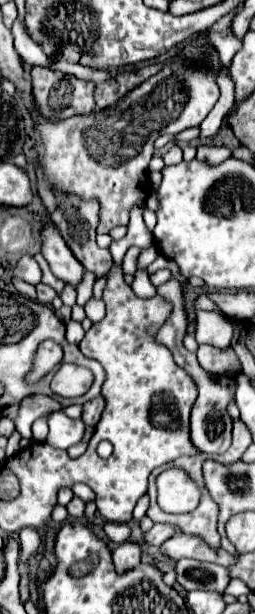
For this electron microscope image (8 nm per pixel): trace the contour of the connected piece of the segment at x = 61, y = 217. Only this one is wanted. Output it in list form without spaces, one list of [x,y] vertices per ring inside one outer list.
[[[66,196],[60,202],[60,208],[56,212],[50,214],[52,222],[58,226],[60,236],[64,238],[64,242],[68,244],[68,248],[74,252],[74,256],[78,258],[78,262],[92,274],[96,274],[96,278],[102,278],[110,266],[114,264],[112,256],[108,250],[100,250],[96,244],[96,226],[98,226],[98,202],[82,202],[80,198],[76,200],[76,196]]]

